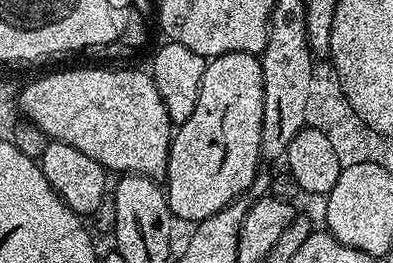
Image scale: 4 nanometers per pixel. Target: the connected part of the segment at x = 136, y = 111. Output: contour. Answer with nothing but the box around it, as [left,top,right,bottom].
[17,69,173,180]

